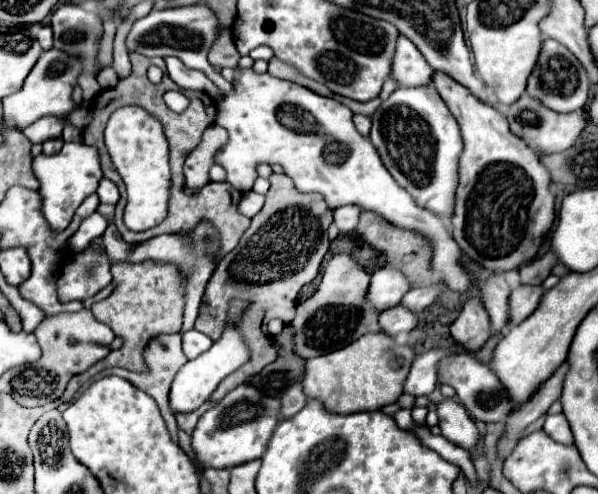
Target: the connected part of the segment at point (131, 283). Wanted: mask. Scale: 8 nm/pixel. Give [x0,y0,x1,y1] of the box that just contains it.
[61,262,183,402]

